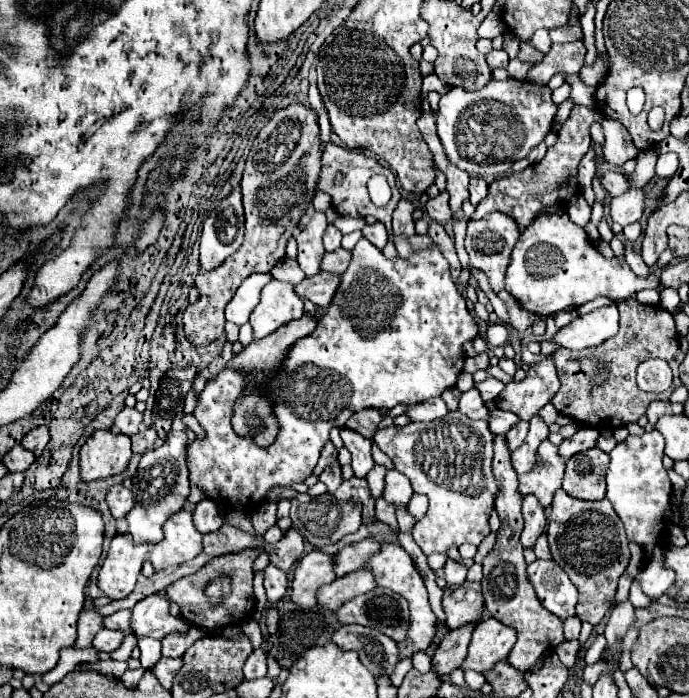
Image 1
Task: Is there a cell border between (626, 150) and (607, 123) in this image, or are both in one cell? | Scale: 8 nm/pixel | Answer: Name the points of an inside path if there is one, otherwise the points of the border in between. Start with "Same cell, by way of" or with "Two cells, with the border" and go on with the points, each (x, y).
Same cell, by way of (617, 139)

